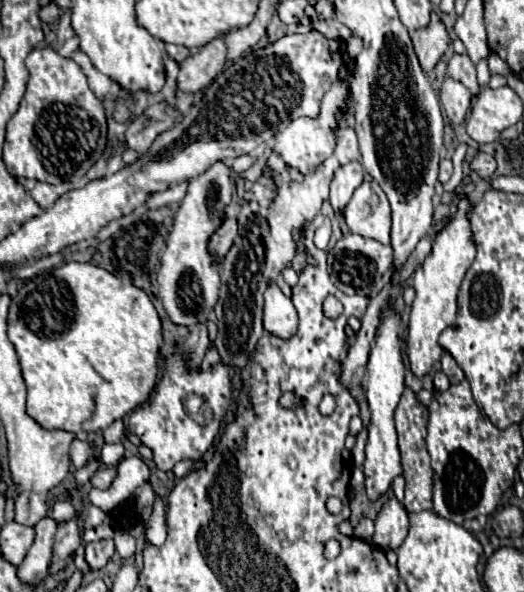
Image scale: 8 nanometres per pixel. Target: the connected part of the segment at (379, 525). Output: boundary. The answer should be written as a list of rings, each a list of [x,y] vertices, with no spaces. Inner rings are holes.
[[[387,500],[375,520],[375,534],[373,534],[375,546],[385,552],[397,550],[403,544],[407,530],[409,518],[403,504],[399,504],[397,500]]]

